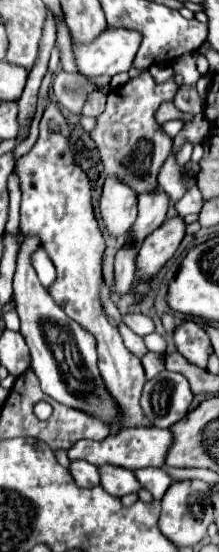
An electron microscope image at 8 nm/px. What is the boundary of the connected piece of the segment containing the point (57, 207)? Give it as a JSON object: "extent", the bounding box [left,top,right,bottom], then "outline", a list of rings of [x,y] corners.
{"extent":[16,103,150,427],"outline":[[[52,103],[40,119],[40,135],[36,145],[16,161],[16,173],[22,187],[20,229],[24,235],[40,235],[42,247],[48,251],[52,263],[56,265],[56,283],[48,287],[48,293],[56,305],[60,305],[70,319],[78,321],[96,337],[100,375],[122,409],[122,427],[148,427],[150,421],[140,409],[140,393],[146,383],[144,369],[140,359],[124,347],[118,329],[106,319],[98,301],[98,289],[102,283],[104,237],[92,211],[90,181],[74,163],[68,137],[68,125],[60,109]]]}

